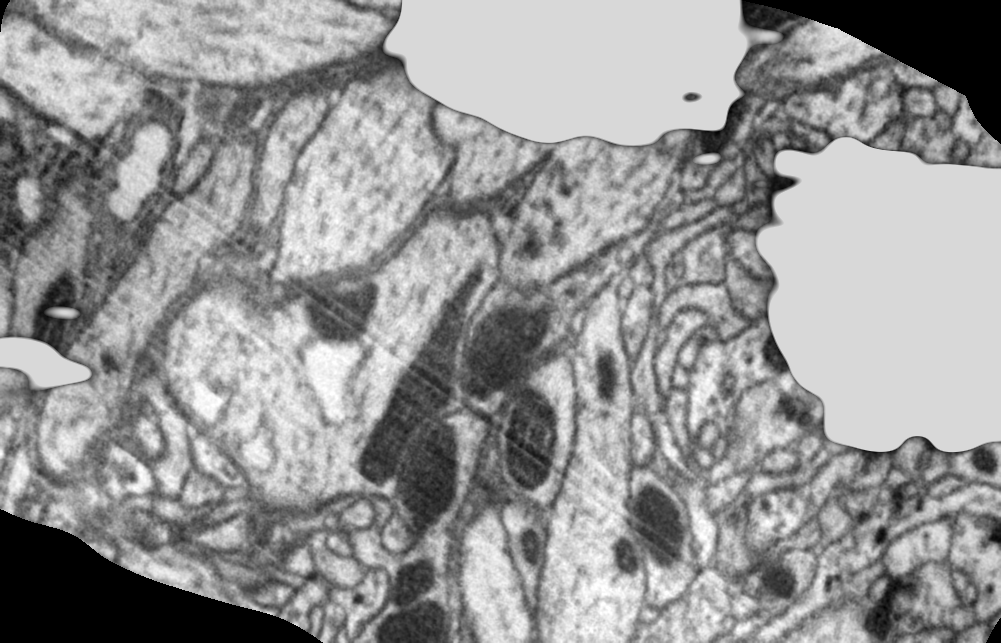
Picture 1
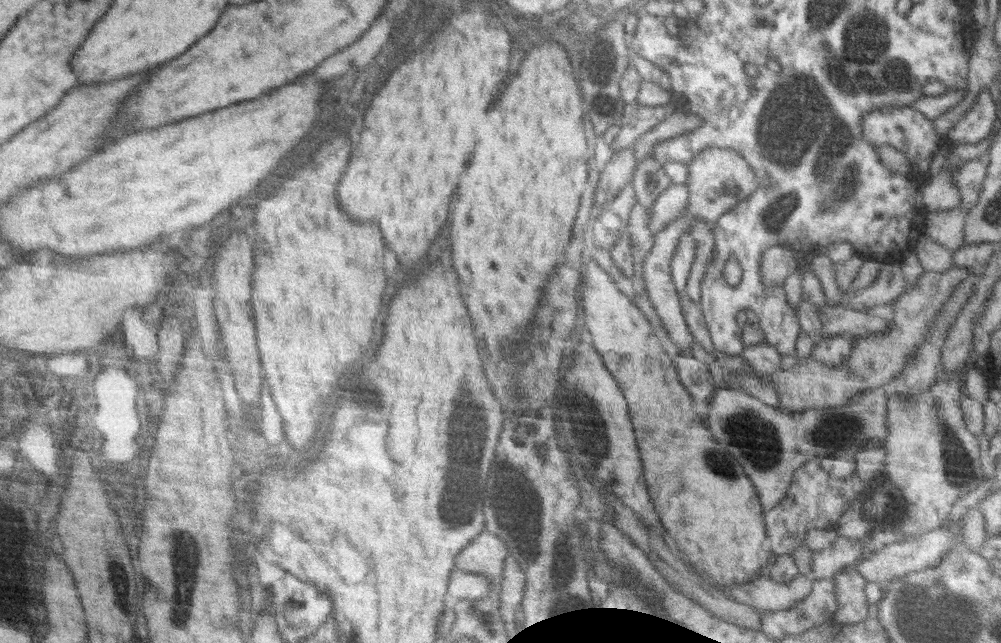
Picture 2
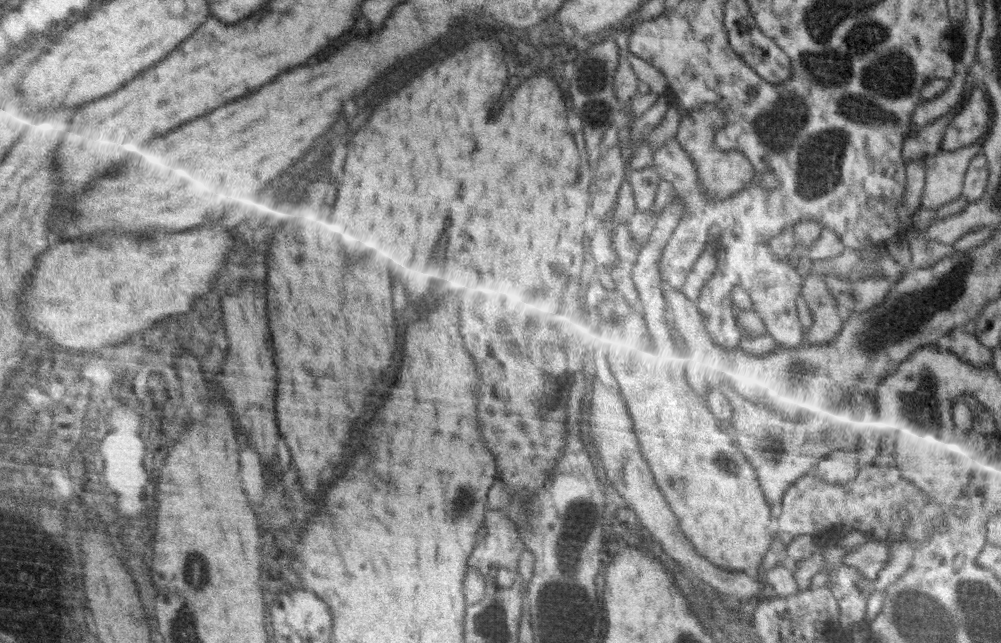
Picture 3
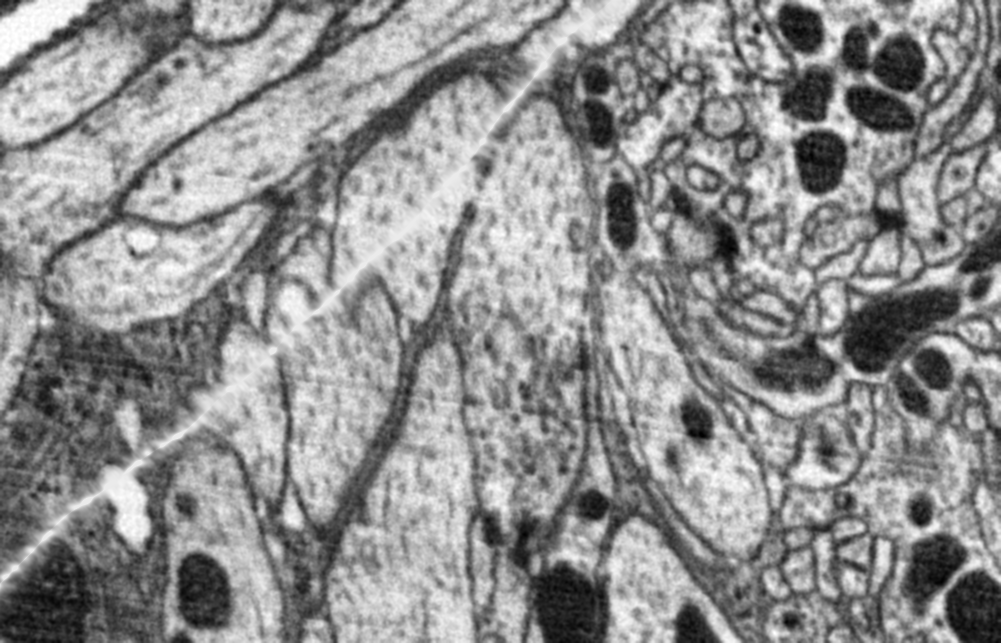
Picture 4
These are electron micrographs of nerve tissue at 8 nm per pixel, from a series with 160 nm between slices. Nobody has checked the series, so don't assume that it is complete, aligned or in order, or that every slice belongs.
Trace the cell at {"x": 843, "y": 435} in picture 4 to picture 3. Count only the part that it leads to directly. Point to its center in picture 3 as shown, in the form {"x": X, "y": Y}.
{"x": 840, "y": 468}

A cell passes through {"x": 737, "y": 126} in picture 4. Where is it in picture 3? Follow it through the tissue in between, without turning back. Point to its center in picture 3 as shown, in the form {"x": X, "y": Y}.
{"x": 722, "y": 174}

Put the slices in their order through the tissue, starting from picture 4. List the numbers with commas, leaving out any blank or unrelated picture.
4, 3, 2, 1

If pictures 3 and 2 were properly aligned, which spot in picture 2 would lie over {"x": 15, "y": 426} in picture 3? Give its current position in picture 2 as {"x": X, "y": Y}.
{"x": 10, "y": 424}

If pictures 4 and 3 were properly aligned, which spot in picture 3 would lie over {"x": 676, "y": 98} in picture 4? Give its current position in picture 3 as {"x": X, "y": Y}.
{"x": 666, "y": 101}

